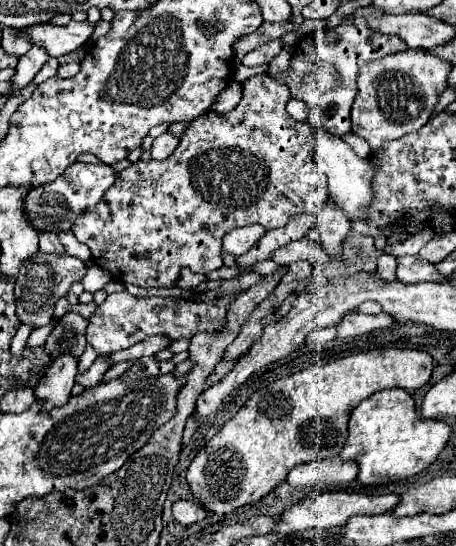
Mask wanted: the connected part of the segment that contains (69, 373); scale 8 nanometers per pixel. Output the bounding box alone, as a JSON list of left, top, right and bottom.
[34,355,78,411]

